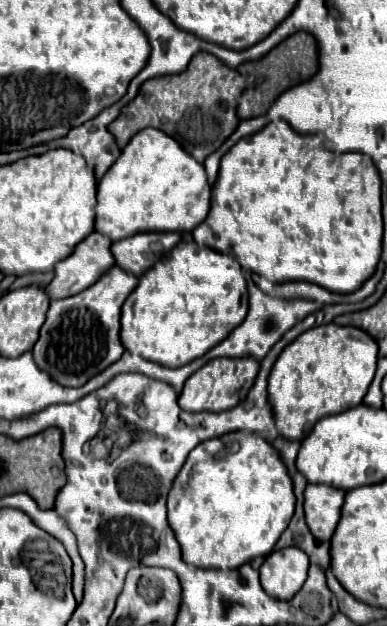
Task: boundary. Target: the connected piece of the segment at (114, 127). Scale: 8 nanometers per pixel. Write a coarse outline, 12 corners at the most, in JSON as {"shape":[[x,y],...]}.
{"shape":[[198,52],[108,126],[152,126],[202,164],[236,130],[244,76]]}

